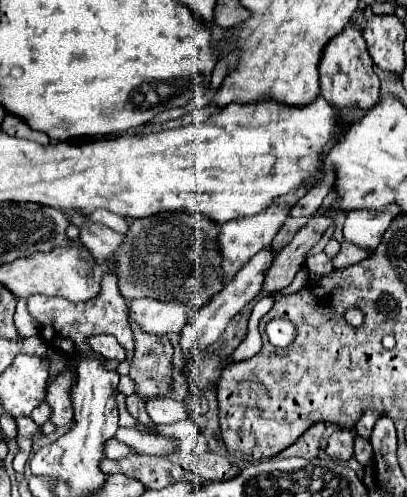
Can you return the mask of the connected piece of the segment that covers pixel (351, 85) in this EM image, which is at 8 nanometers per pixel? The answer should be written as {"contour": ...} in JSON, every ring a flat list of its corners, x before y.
{"contour":[[350,21,338,37,332,37,326,43,318,71,320,71,322,97,326,101,338,105,340,109,346,109,348,105,360,105,362,109,368,109,372,103,378,101,380,81,378,81,378,75,374,73,372,57,366,51,366,41,364,41,362,29,360,29,360,25,356,25,356,21]]}

